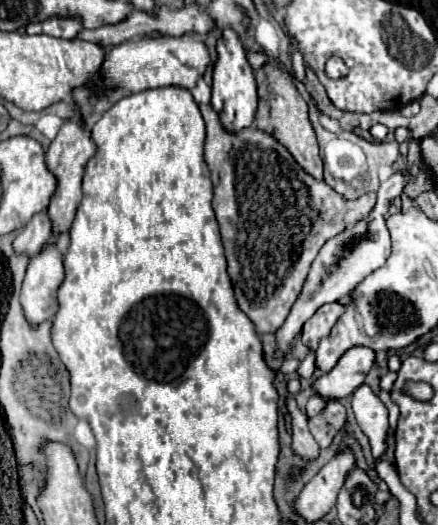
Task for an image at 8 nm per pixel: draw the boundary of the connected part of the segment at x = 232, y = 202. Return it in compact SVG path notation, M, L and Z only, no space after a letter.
M198 105L198 107L206 121L204 159L208 163L214 183L212 207L220 225L222 245L226 249L226 259L228 259L228 273L236 291L238 305L256 325L258 333L276 331L278 327L282 327L286 315L290 313L294 301L298 299L304 281L308 277L310 265L318 255L318 251L322 249L322 245L340 231L344 231L348 223L356 223L358 219L366 217L376 203L376 193L366 193L356 201L348 201L342 195L338 195L330 185L306 173L294 161L288 149L280 145L272 135L264 133L258 127L228 131L220 123L220 117L212 109L212 105Z

